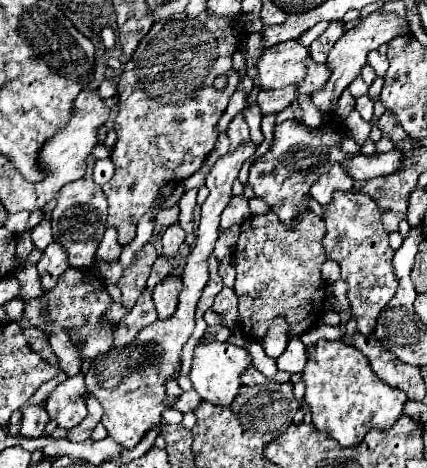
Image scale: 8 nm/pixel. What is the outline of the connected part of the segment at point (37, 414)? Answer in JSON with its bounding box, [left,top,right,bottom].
[21,405,49,437]

